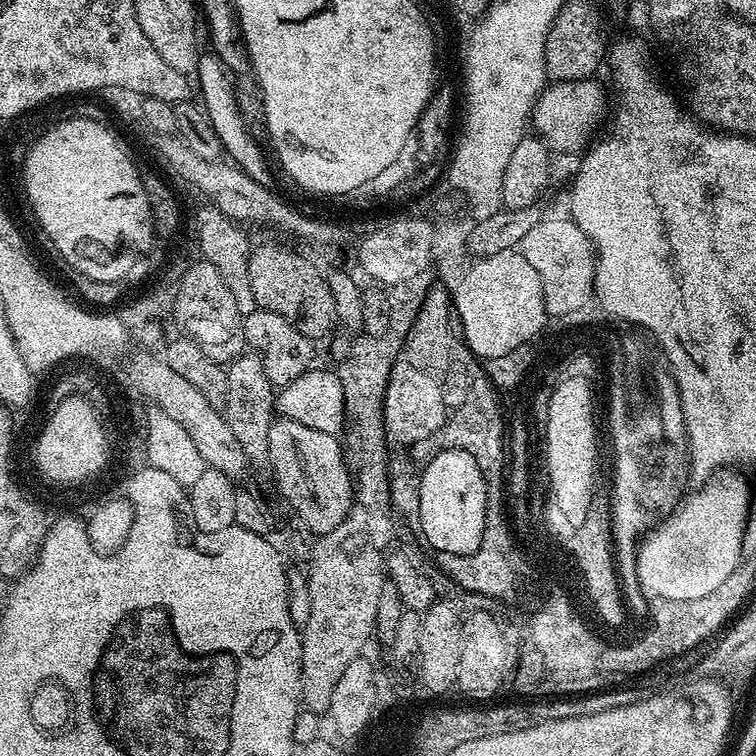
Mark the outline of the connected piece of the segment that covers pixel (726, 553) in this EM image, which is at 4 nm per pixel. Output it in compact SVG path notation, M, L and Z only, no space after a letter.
M734 482L730 488L730 504L714 504L714 500L706 500L706 496L700 496L693 491L689 495L689 500L687 497L682 506L676 508L675 512L639 545L634 575L638 578L638 586L645 595L644 598L696 600L696 598L704 598L723 584L725 579L742 564L740 554L745 551L744 531L750 513L748 498L750 498L750 488L742 488L738 484L734 486Z

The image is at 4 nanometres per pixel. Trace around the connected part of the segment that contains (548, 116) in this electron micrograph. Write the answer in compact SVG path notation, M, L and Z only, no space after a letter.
M592 78L552 82L537 98L536 106L532 109L531 127L537 128L536 132L542 137L544 143L551 146L556 152L558 150L579 153L593 139L597 129L605 123L606 113L610 108L610 96L609 93L607 96L603 86L595 84L596 82Z

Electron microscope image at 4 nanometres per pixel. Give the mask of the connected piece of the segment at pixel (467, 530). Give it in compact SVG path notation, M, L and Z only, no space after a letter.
M462 450L440 452L433 460L428 461L420 473L420 517L422 518L423 539L428 540L432 550L449 552L453 556L466 556L479 550L482 542L483 526L486 523L486 500L488 481L485 469L476 461L477 457Z

